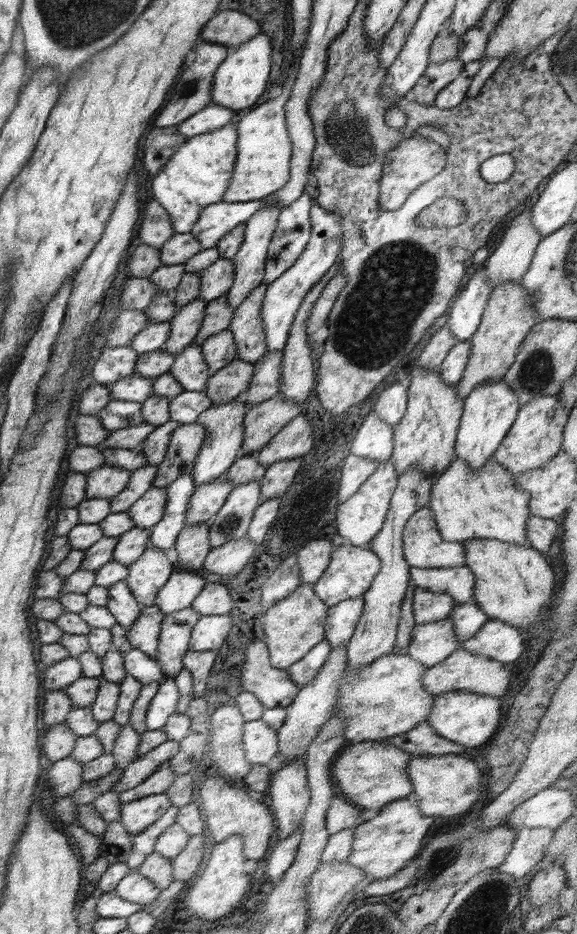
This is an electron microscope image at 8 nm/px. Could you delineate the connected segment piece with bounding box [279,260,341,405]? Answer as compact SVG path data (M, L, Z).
M336 261L329 269L322 279L312 287L306 298L302 301L300 308L297 310L294 322L292 323L288 340L284 345L284 348L281 350L283 354L283 359L281 362L281 385L279 388L279 393L286 397L288 400L297 402L299 405L310 396L312 388L314 388L314 380L316 380L316 372L314 372L314 360L310 357L311 353L311 344L309 341L309 334L307 331L308 328L308 319L310 318L310 313L314 303L322 291L326 289L328 282L335 278L341 272L340 261Z

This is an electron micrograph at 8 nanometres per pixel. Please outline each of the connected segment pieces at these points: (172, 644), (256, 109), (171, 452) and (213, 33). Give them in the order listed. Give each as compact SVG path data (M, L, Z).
M191 606L164 617L158 638L158 655L156 655L156 662L164 673L164 679L174 678L183 669L183 657L189 652L190 634L200 617L201 614Z
M288 88L284 94L274 95L264 104L257 104L242 115L235 124L238 139L237 156L232 171L232 184L224 194L222 202L242 203L262 201L276 190L283 188L289 180L292 144L287 131L285 104L288 100Z
M200 424L181 425L172 432L164 460L157 465L154 487L167 488L178 476L192 474L206 430Z
M223 10L216 13L202 29L204 41L234 48L248 42L260 32L260 24L238 10Z

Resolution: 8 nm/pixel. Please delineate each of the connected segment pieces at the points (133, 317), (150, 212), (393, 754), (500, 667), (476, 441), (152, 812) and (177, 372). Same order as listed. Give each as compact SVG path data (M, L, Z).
M124 309L118 314L110 330L104 334L105 346L110 348L128 347L134 336L140 333L149 321L145 311Z
M150 198L144 204L140 222L142 224L140 224L138 238L148 246L160 249L171 236L174 236L175 230L170 222L170 216L154 198Z
M380 740L362 741L343 748L334 764L332 778L335 781L337 795L363 809L374 809L380 812L392 801L405 799L413 792L413 784L408 778L409 752L400 750Z
M459 644L458 648L444 662L428 667L428 670L424 671L421 681L424 689L434 695L452 691L470 691L472 694L500 698L502 694L506 694L510 674L509 666L484 656L472 654L468 650L464 650Z
M504 379L499 381L484 381L478 387L473 388L472 392L469 392L468 396L463 400L463 413L455 440L455 455L457 458L465 460L469 467L472 467L475 471L482 468L484 463L492 458L496 452L500 441L504 440L504 436L508 434L508 430L514 424L520 407L521 404L519 403L516 391L509 387L509 384Z
M166 793L133 800L122 804L120 821L133 836L152 826L172 805Z
M192 344L175 355L169 373L190 392L205 392L209 379L208 365L201 346Z

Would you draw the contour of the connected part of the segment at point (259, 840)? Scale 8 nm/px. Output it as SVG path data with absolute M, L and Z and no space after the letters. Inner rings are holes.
M212 776L204 781L196 793L197 803L206 826L206 833L214 838L214 842L222 842L229 836L238 835L243 838L243 853L247 860L256 861L264 858L264 854L270 848L274 832L275 816L272 811L264 805L259 796L255 796L246 788L238 789L232 786L230 780L224 776Z

